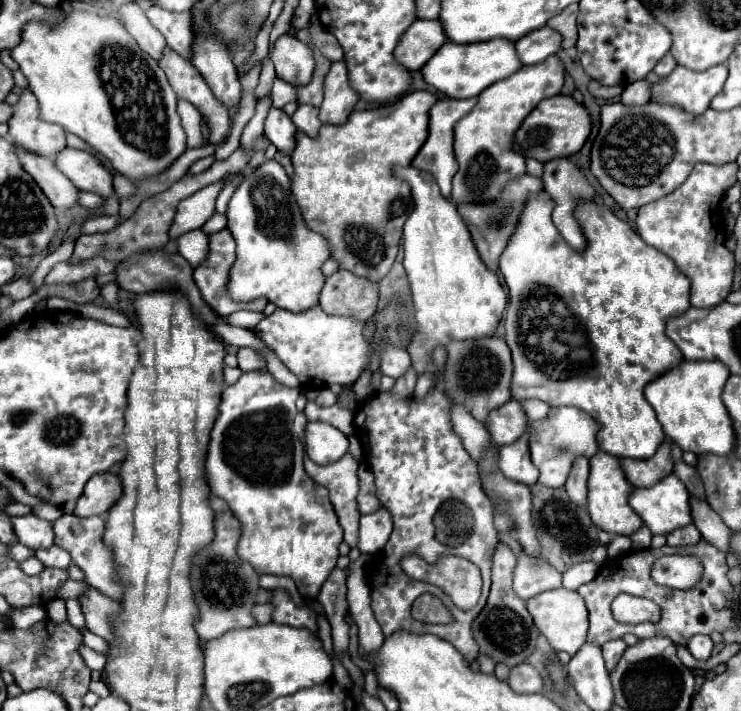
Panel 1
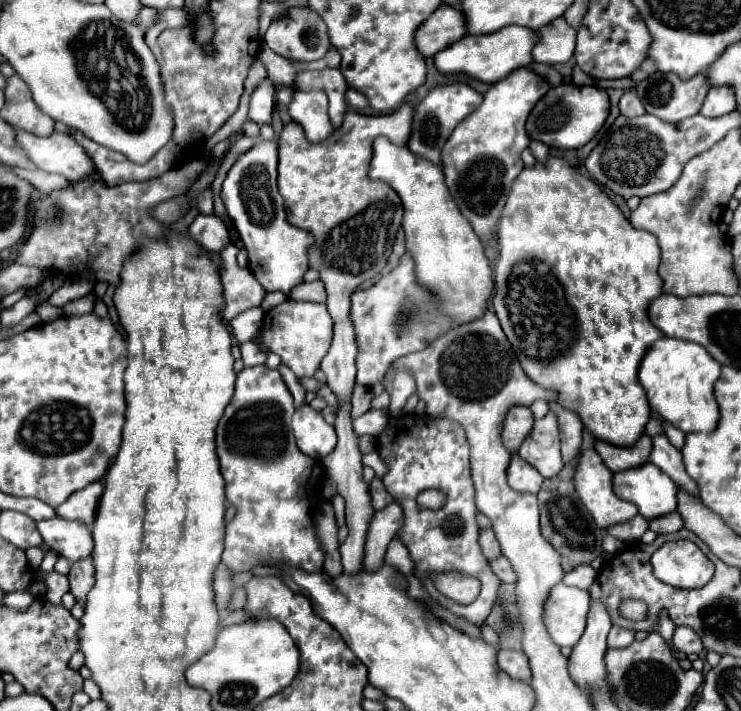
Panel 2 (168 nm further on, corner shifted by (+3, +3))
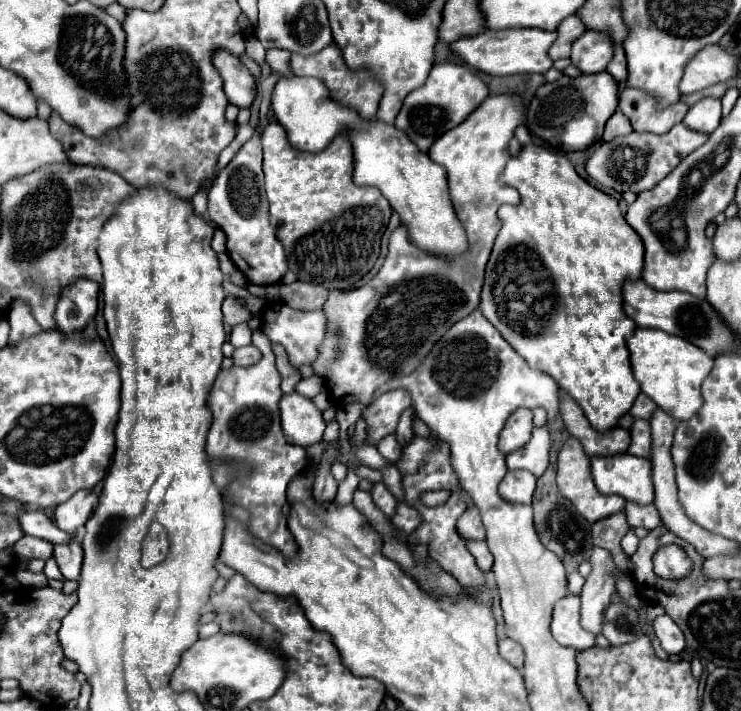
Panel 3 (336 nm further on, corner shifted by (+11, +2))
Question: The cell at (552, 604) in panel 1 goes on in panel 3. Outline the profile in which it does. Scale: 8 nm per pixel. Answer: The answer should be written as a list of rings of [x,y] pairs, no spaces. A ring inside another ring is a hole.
[[[565,594],[561,600],[557,600],[551,620],[551,632],[561,646],[587,650],[595,644],[595,636],[579,626],[579,604],[579,596],[575,594]]]

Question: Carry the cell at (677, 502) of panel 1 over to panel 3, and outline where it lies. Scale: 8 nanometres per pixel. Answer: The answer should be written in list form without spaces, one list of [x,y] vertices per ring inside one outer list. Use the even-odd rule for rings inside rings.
[[[625,456],[591,458],[595,486],[601,494],[619,494],[635,504],[653,504],[651,460]]]

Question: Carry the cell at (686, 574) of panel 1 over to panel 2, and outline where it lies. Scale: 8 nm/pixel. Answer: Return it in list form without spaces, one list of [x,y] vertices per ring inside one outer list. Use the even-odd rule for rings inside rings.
[[[691,541],[663,543],[651,557],[653,573],[663,583],[681,589],[697,589],[713,577],[713,563]]]

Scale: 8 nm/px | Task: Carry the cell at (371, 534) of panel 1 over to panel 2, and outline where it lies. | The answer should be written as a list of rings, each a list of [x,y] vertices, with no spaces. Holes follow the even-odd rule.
[[[391,503],[389,507],[375,513],[364,545],[365,571],[377,571],[381,567],[387,545],[391,543],[395,533],[401,529],[401,523],[403,523],[403,511],[399,503]]]

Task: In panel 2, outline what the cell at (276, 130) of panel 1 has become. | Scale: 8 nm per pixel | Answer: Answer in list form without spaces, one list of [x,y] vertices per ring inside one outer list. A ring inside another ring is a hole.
[[[263,79],[251,93],[251,101],[249,101],[249,119],[263,125],[263,123],[271,123],[271,113],[275,109],[275,87],[269,79]]]

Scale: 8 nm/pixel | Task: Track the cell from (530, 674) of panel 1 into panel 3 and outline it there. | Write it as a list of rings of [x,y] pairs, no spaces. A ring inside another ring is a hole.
[[[509,638],[505,640],[499,640],[499,654],[501,658],[505,658],[511,666],[515,668],[523,668],[523,652],[521,652],[521,646]]]

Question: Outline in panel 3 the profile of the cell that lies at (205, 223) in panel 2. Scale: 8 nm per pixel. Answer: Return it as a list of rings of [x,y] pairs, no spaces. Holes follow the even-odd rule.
[[[199,190],[193,198],[191,198],[191,204],[193,204],[193,210],[197,216],[205,218],[207,216],[207,192]]]

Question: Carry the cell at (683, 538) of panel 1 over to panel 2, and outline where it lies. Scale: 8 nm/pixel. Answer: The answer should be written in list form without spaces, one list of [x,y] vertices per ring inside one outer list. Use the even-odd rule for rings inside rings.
[[[669,513],[665,517],[655,517],[649,521],[649,529],[655,533],[673,533],[683,527],[683,521],[677,513]]]

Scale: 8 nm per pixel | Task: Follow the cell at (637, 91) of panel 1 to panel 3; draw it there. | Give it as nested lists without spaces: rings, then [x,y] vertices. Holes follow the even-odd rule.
[[[615,110],[615,114],[607,120],[605,124],[605,134],[603,134],[603,140],[611,140],[613,136],[621,136],[621,134],[629,134],[633,128],[631,128],[631,122],[629,118],[621,112],[621,110]]]

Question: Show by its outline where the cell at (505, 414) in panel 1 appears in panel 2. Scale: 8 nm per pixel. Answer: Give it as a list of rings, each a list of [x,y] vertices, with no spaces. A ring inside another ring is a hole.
[[[513,407],[503,423],[503,443],[511,453],[517,453],[523,439],[533,429],[533,413],[529,407]]]

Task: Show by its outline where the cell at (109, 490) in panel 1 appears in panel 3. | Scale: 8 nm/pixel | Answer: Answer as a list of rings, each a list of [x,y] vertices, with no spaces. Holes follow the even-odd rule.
[[[93,490],[75,492],[65,504],[59,504],[55,508],[55,524],[65,532],[75,534],[89,520],[95,506],[97,494]]]

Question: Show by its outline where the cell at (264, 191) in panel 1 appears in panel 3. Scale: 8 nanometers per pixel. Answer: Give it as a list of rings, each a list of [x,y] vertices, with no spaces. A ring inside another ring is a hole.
[[[252,112],[249,124],[255,128],[249,142],[235,154],[235,158],[217,174],[209,190],[209,218],[227,236],[227,254],[243,272],[247,282],[259,286],[279,284],[287,272],[287,256],[283,244],[277,240],[269,222],[269,200],[263,180],[263,146],[258,130],[258,112]]]

